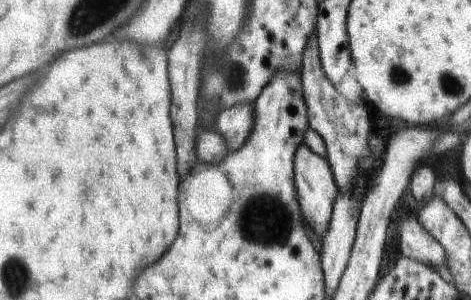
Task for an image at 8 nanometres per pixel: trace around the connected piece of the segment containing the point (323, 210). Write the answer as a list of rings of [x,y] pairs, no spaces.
[[[305,143],[300,144],[295,153],[294,168],[295,185],[304,221],[312,229],[312,235],[320,239],[322,235],[326,235],[334,211],[334,201],[338,199],[334,173],[330,173],[331,165],[326,163],[326,159],[312,152]]]

